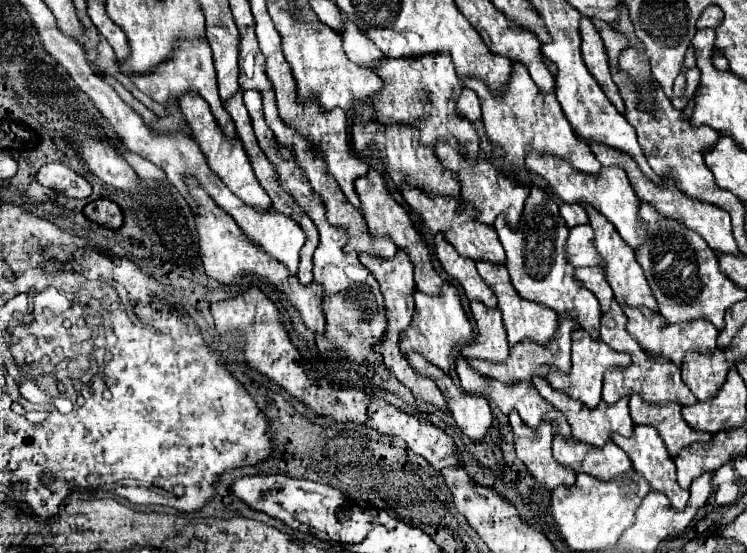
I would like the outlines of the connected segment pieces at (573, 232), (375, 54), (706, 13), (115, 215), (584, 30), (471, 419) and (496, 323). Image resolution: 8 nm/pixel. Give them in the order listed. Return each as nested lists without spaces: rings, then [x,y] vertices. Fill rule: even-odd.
[[[589,224],[569,228],[565,254],[567,254],[567,262],[573,264],[575,268],[599,264],[599,258],[595,256],[595,248],[591,248],[591,226]]]
[[[347,20],[347,28],[343,32],[343,48],[345,54],[355,62],[361,64],[365,68],[371,68],[371,64],[383,60],[383,52],[367,38],[359,32],[359,28]]]
[[[707,6],[703,10],[703,14],[699,16],[699,20],[697,20],[697,28],[699,30],[703,30],[703,28],[717,28],[721,20],[723,20],[721,8],[719,6]]]
[[[93,200],[89,202],[85,208],[83,208],[83,214],[91,220],[91,222],[97,222],[105,228],[111,228],[111,230],[117,230],[121,228],[123,224],[123,214],[121,214],[121,208],[111,202],[111,200]]]
[[[581,18],[579,22],[579,34],[581,34],[581,52],[585,66],[593,74],[593,78],[607,78],[609,72],[609,60],[603,44],[599,44],[599,32],[595,32],[595,26],[591,20]]]
[[[411,352],[407,354],[407,360],[419,376],[431,378],[443,392],[457,428],[463,434],[467,434],[473,442],[483,442],[493,424],[493,414],[487,400],[483,396],[471,396],[459,390],[449,376],[443,376],[443,372],[439,372],[439,368],[435,368],[433,364],[427,364],[423,356]]]
[[[471,302],[473,320],[477,324],[477,336],[467,348],[461,350],[463,358],[473,360],[489,360],[489,362],[505,362],[509,358],[509,344],[507,334],[503,332],[503,322],[499,316],[499,310],[483,308],[479,302]]]

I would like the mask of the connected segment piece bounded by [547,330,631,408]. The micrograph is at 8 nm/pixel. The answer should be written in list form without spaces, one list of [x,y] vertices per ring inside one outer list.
[[[575,330],[573,332],[573,350],[571,350],[571,370],[569,374],[563,372],[549,372],[547,380],[549,384],[557,390],[567,394],[569,398],[585,404],[587,408],[595,408],[601,402],[601,386],[603,386],[603,374],[607,370],[613,368],[629,368],[631,366],[631,356],[629,354],[621,354],[615,352],[613,348],[609,348],[605,342],[601,340],[591,340],[591,336],[587,336],[587,332],[583,330]]]

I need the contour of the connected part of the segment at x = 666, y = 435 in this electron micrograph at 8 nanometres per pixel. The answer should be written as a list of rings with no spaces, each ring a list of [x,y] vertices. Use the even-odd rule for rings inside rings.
[[[633,396],[629,408],[633,424],[653,426],[659,432],[671,458],[695,442],[711,440],[709,432],[691,432],[687,428],[687,422],[681,416],[681,404],[643,404],[639,396]]]

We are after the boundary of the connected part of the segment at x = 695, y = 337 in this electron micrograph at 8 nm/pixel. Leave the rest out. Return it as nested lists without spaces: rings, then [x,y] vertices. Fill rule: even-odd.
[[[623,308],[623,310],[629,318],[627,332],[637,340],[637,344],[649,356],[661,356],[681,368],[687,354],[691,354],[691,352],[711,354],[717,350],[719,332],[715,332],[715,328],[711,328],[711,324],[703,324],[703,320],[695,320],[695,324],[667,324],[667,320],[663,320],[663,316],[659,316],[657,312],[647,312],[647,308]]]

